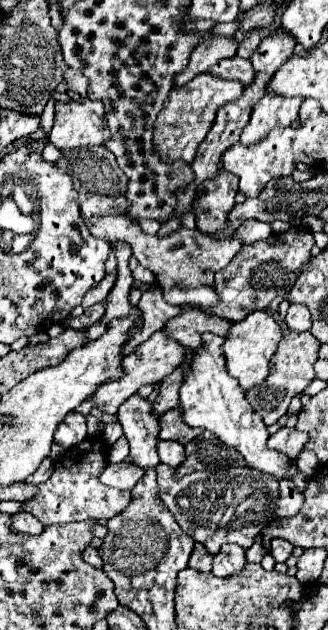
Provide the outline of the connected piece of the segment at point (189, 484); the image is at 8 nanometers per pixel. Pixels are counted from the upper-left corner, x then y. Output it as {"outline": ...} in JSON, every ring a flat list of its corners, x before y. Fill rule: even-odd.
{"outline":[[164,464,158,468,160,498,166,502,184,532,188,532,210,554,216,554,224,542,240,544,244,548,252,546,256,534,264,528,264,520,272,516,278,494,276,478,268,478,268,474,248,470,246,466,230,468,228,476,204,470,192,472,184,478,172,478,172,470,172,466]]}

